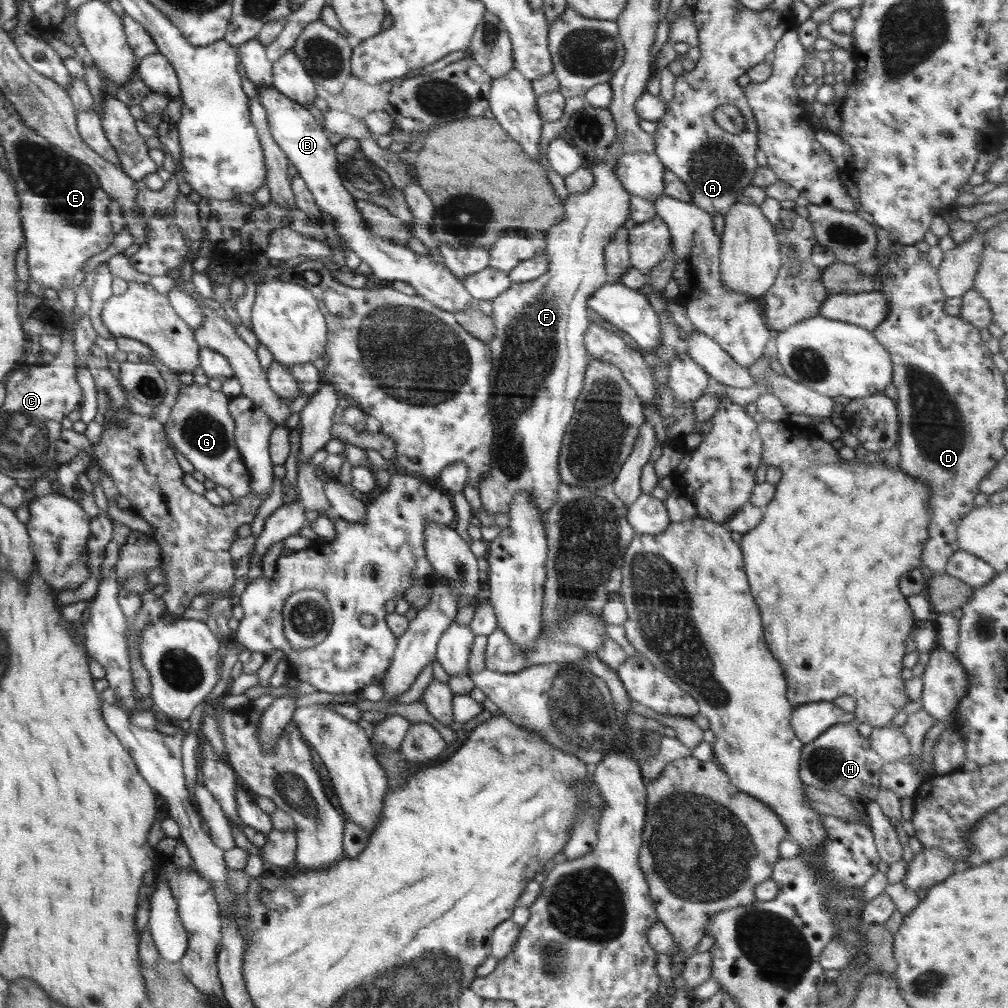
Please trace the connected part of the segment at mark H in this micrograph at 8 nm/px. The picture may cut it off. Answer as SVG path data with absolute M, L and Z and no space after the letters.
M839 723L830 726L830 729L816 738L813 742L806 743L802 750L802 759L800 761L800 779L808 786L816 786L820 790L832 790L842 796L846 796L853 803L865 807L868 803L875 800L875 796L880 788L880 773L883 762L878 754L870 745L869 738L861 736L854 723Z

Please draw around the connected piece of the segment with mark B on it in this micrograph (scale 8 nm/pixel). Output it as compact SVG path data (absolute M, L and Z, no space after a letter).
M258 37L250 39L236 47L239 62L246 71L244 75L254 82L258 89L257 99L264 106L268 116L271 135L276 144L284 151L298 176L304 180L308 191L315 199L321 212L330 214L334 219L334 230L346 243L346 246L370 266L373 277L381 281L401 281L410 284L418 295L448 312L458 312L466 307L476 307L479 300L472 298L463 282L439 262L433 262L428 255L418 256L416 252L403 245L392 243L375 236L367 227L367 222L356 207L356 200L342 186L337 169L337 153L330 143L328 133L316 118L300 103L283 95L272 83L272 63L265 53L265 46Z

